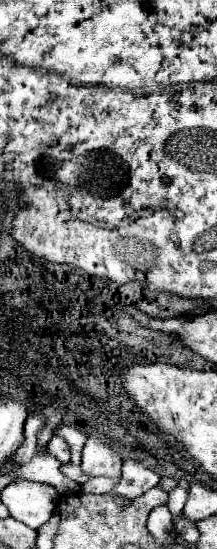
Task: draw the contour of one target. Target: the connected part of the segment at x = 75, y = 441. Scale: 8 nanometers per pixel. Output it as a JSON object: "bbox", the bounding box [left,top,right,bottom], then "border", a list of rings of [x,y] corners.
{"bbox":[55,424,87,464],"border":[[[63,424],[55,434],[61,436],[71,446],[71,462],[79,464],[81,462],[81,448],[83,448],[83,444],[87,440],[85,430],[79,428],[79,426],[65,426]]]}

